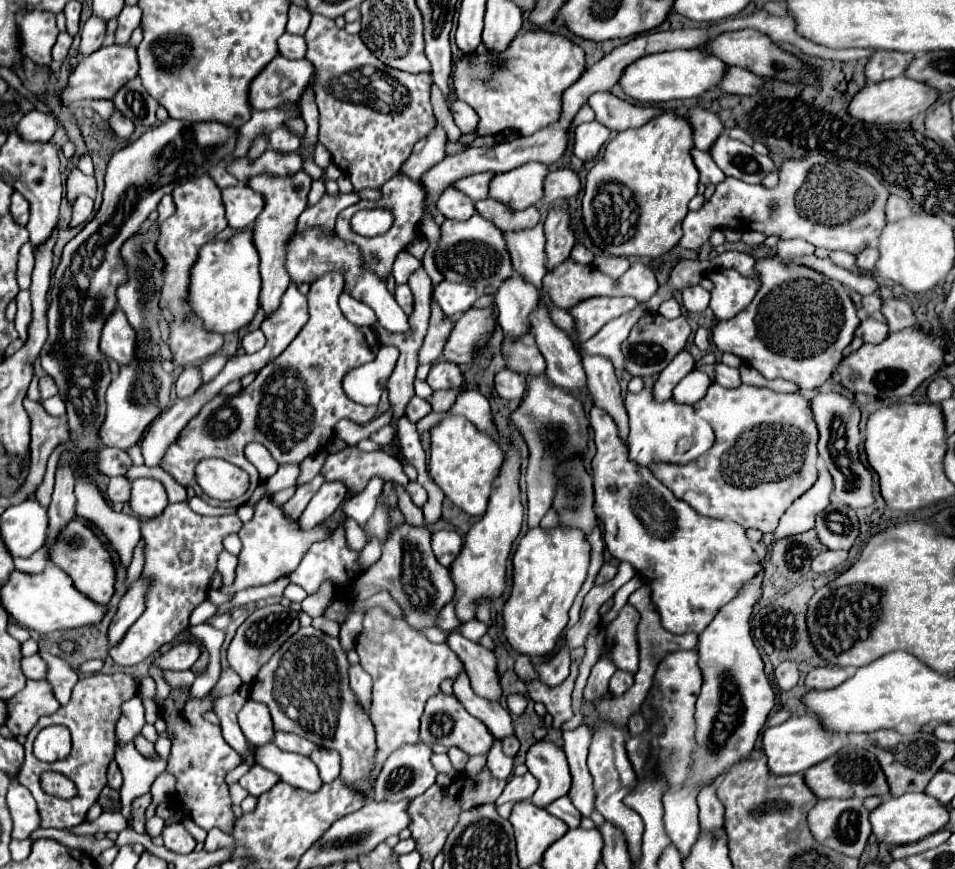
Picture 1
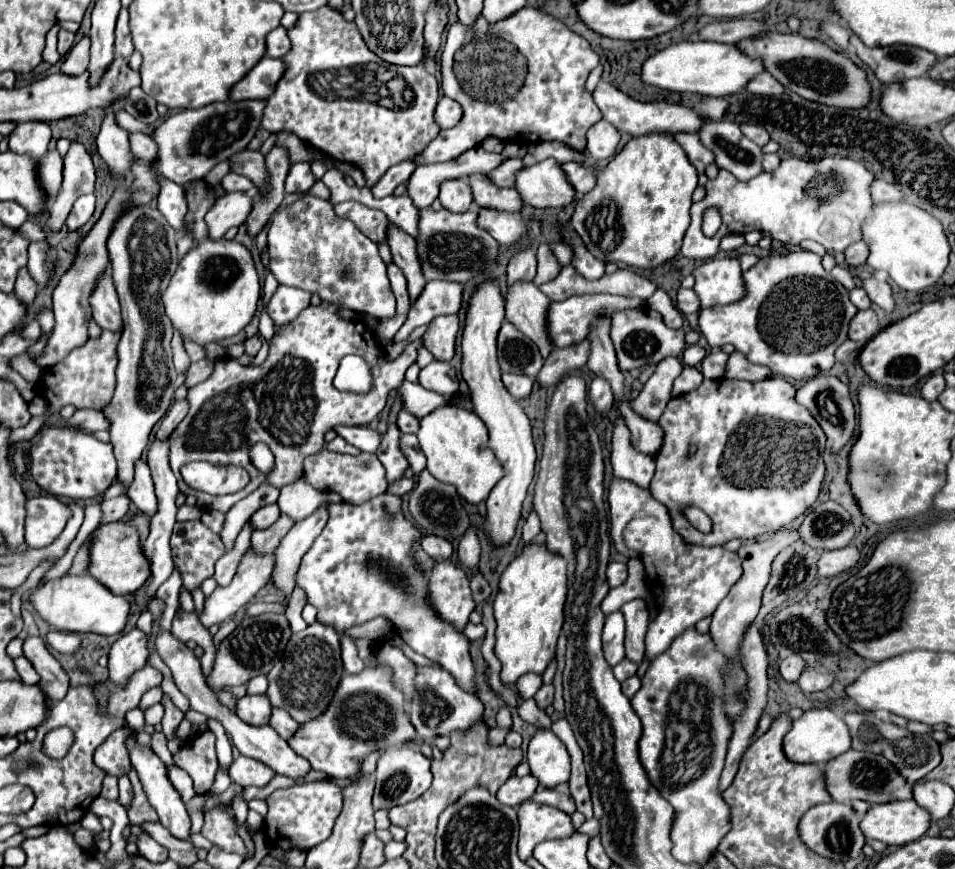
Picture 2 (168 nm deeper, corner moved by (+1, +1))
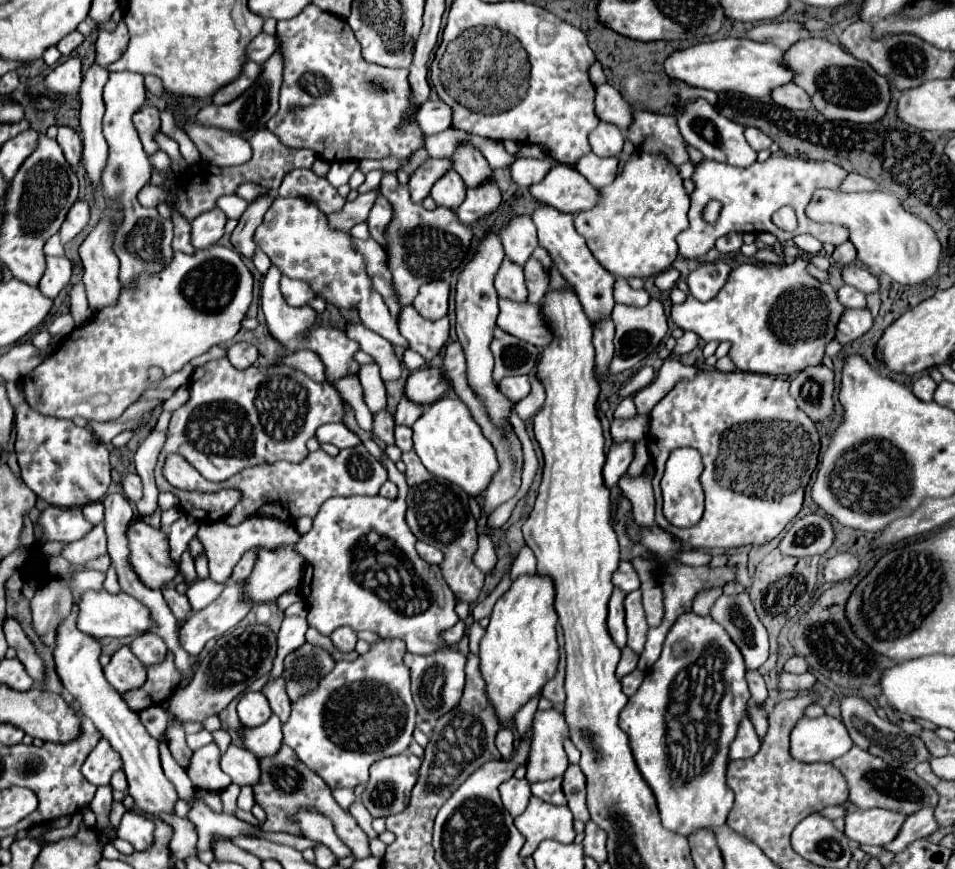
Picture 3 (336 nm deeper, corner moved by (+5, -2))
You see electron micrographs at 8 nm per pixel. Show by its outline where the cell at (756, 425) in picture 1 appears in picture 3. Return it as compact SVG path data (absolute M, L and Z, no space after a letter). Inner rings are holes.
M700 369L694 379L680 379L672 387L672 391L654 405L650 413L652 421L648 425L646 445L650 461L656 469L656 475L652 479L656 497L656 523L664 531L676 535L692 549L730 549L742 545L766 545L798 515L804 501L804 489L818 463L820 439L816 425L796 405L796 401L788 393L788 387L790 381L782 377L744 371L722 373L716 369ZM678 447L698 449L704 463L702 485L706 495L706 509L702 519L688 529L674 527L662 515L660 479L664 475L664 465L670 453Z

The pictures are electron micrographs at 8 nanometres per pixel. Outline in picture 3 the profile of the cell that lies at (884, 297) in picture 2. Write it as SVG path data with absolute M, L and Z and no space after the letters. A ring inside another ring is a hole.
M848 265L848 267L842 269L842 279L844 279L846 285L852 285L852 287L860 289L862 293L878 291L878 279L868 269L862 269L862 267L856 267L856 265Z

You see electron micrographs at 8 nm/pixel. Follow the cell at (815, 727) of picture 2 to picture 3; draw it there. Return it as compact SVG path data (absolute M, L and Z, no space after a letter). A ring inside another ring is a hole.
M822 715L818 719L802 717L796 723L790 741L792 757L806 763L834 761L852 747L852 739L844 723L830 715Z

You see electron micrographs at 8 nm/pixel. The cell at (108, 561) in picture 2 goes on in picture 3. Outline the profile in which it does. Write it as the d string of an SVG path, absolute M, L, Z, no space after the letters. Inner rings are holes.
M136 521L128 527L130 563L138 571L144 585L160 589L170 583L180 567L170 557L168 535L144 521Z

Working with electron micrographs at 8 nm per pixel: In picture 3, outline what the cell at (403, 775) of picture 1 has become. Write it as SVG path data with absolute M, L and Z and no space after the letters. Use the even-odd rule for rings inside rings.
M400 753L400 755L384 757L370 767L370 779L368 779L364 793L360 795L360 801L370 811L372 817L388 817L388 815L404 811L404 807L408 805L408 799L410 799L410 791L418 779L420 763L422 763L422 759L418 759L416 755Z

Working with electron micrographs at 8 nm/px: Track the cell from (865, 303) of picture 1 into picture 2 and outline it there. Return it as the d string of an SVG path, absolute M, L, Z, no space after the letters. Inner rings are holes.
M854 288L852 292L850 292L850 300L852 300L852 304L858 308L858 310L866 310L866 308L870 308L870 298L866 296L866 292L864 292L864 288Z

